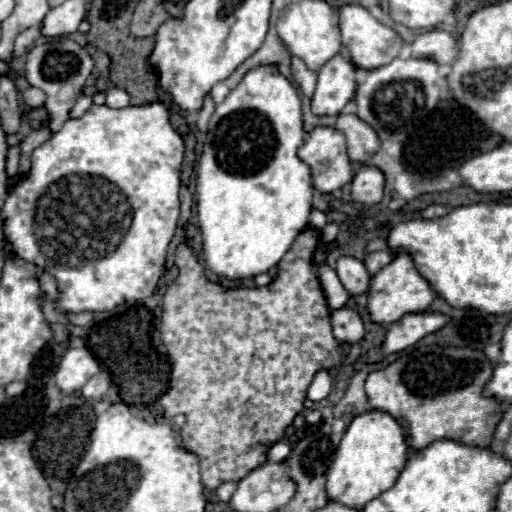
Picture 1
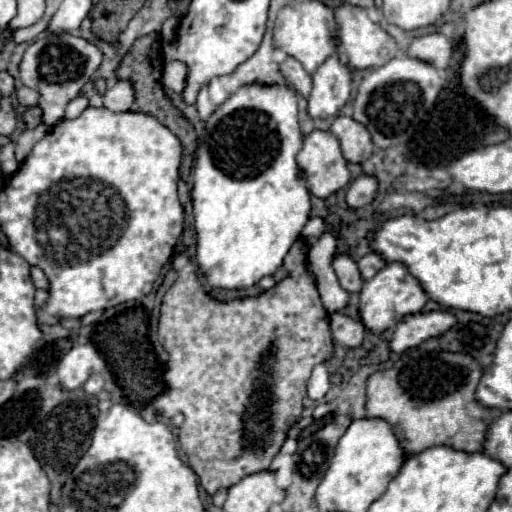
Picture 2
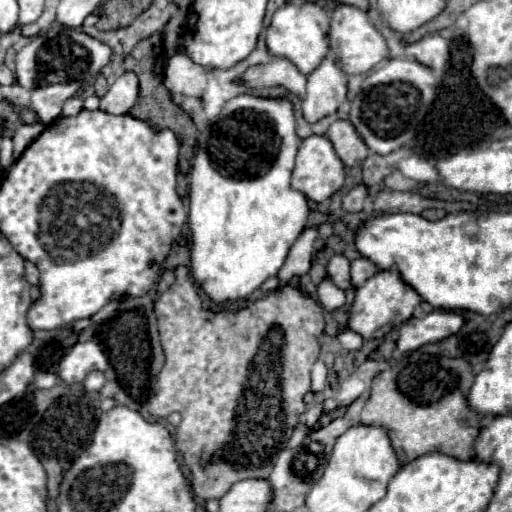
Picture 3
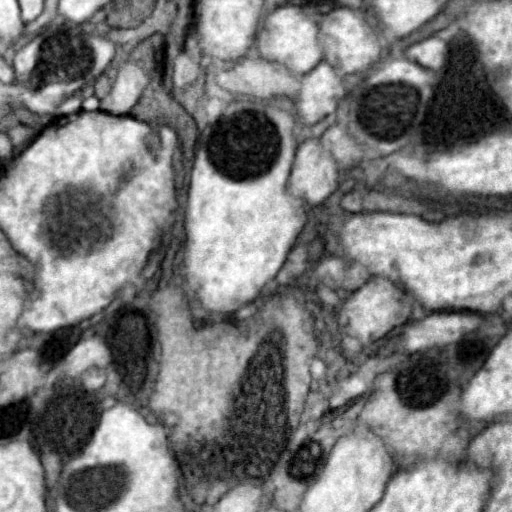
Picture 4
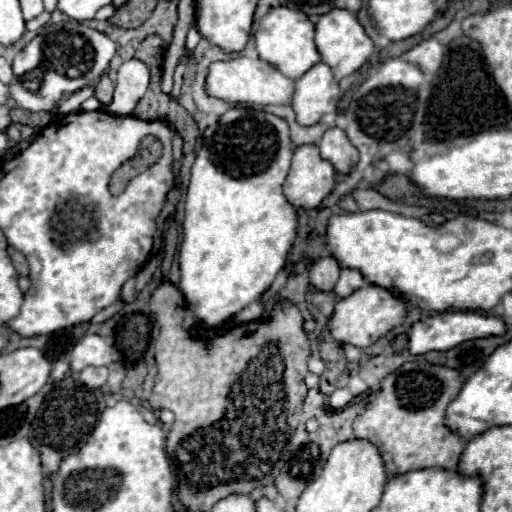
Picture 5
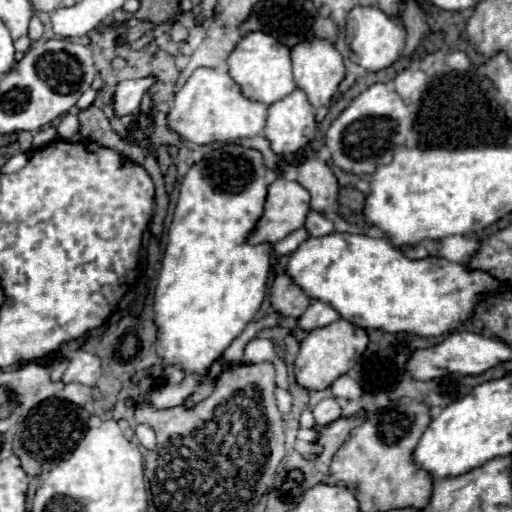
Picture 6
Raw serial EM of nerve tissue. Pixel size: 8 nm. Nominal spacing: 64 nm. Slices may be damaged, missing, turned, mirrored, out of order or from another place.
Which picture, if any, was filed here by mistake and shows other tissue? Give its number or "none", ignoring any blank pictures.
none

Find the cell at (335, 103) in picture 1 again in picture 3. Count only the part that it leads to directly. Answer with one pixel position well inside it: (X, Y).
(328, 86)

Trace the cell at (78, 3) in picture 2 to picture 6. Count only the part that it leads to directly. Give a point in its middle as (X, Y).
(68, 23)

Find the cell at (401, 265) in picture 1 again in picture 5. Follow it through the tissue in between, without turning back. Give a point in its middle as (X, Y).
(371, 313)

